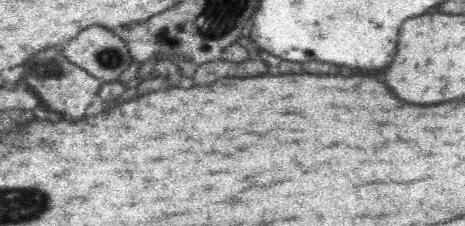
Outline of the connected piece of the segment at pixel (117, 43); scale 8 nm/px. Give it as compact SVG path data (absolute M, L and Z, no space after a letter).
M89 27L85 31L81 31L75 39L71 39L65 47L63 47L63 55L75 65L82 67L87 73L94 75L103 82L116 81L119 75L131 65L127 44L115 33L103 29L103 27Z

